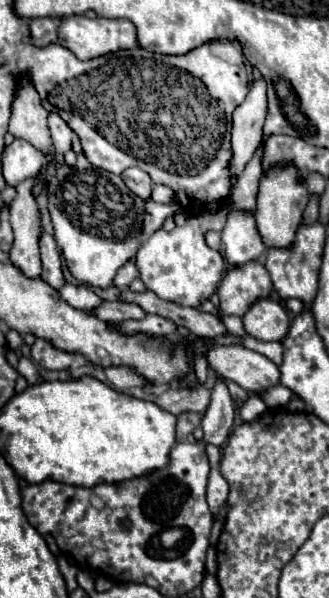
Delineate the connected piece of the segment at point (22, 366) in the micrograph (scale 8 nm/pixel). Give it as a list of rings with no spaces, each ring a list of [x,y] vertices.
[[[19,358],[17,372],[27,380],[27,384],[29,384],[29,386],[35,386],[35,384],[39,384],[39,382],[41,382],[39,368],[37,368],[29,358]]]

